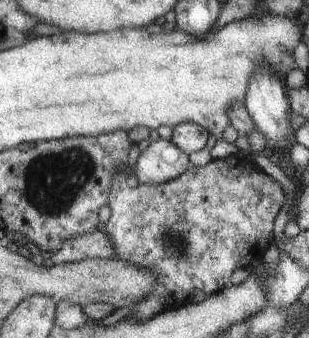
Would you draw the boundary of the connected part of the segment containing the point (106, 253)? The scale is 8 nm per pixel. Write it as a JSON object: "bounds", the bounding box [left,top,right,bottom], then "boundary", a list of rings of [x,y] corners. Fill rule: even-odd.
{"bounds":[53,229,116,263],"boundary":[[[101,229],[86,233],[85,236],[74,237],[73,240],[65,241],[62,249],[53,253],[54,263],[62,261],[80,261],[86,258],[100,258],[113,260],[116,258],[114,241]]]}

